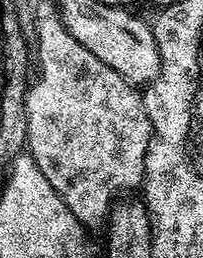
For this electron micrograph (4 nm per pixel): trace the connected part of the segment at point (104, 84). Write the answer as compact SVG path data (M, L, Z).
M57 17L43 19L36 25L33 59L39 62L39 72L36 75L34 72L27 89L26 150L75 220L87 229L102 228L116 200L126 196L123 195L126 191L138 192L147 173L145 161L151 144L151 122L143 96L121 73L113 73L105 61L97 61Z

